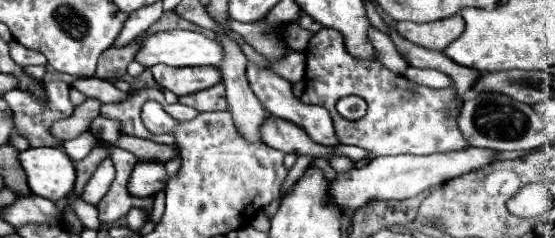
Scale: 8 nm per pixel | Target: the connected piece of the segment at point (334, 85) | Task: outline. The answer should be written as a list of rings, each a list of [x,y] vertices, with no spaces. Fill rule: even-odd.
[[[320,29],[308,43],[304,83],[306,89],[302,93],[302,101],[324,105],[332,115],[340,143],[368,149],[370,159],[400,153],[428,155],[468,147],[456,125],[462,101],[456,99],[454,89],[422,87],[408,81],[406,77],[394,75],[380,61],[356,61],[354,57],[348,57],[342,35],[334,29]],[[348,95],[358,95],[368,103],[366,115],[358,121],[346,121],[336,111],[336,101]]]

